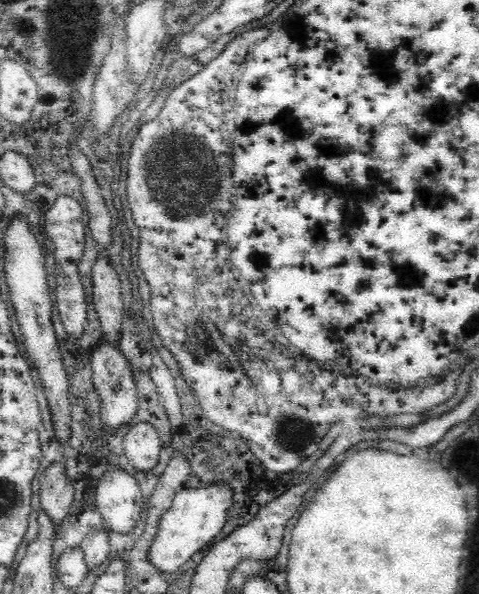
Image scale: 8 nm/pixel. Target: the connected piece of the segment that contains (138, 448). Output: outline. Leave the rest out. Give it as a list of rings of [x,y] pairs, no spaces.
[[[147,422],[132,423],[123,439],[123,449],[136,470],[148,472],[160,458],[161,441]]]

